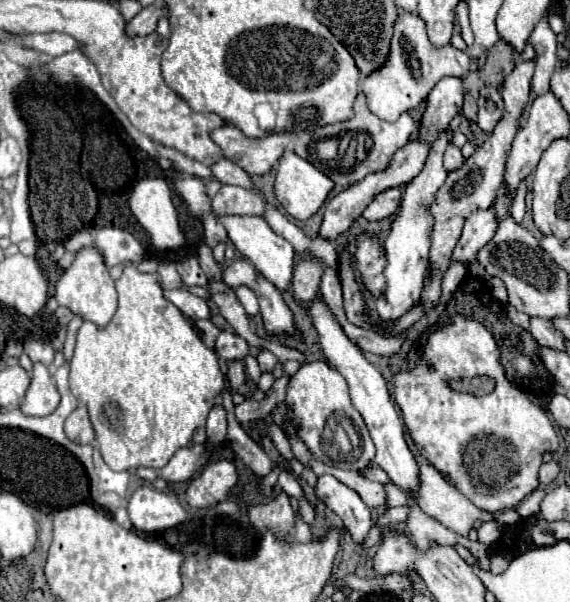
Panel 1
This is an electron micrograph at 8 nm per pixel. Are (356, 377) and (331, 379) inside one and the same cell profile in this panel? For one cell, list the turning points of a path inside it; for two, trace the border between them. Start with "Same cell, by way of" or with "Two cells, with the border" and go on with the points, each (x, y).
Two cells, with the border (327, 361), (347, 380), (353, 406), (361, 413), (369, 429), (369, 434), (376, 448), (376, 455)

